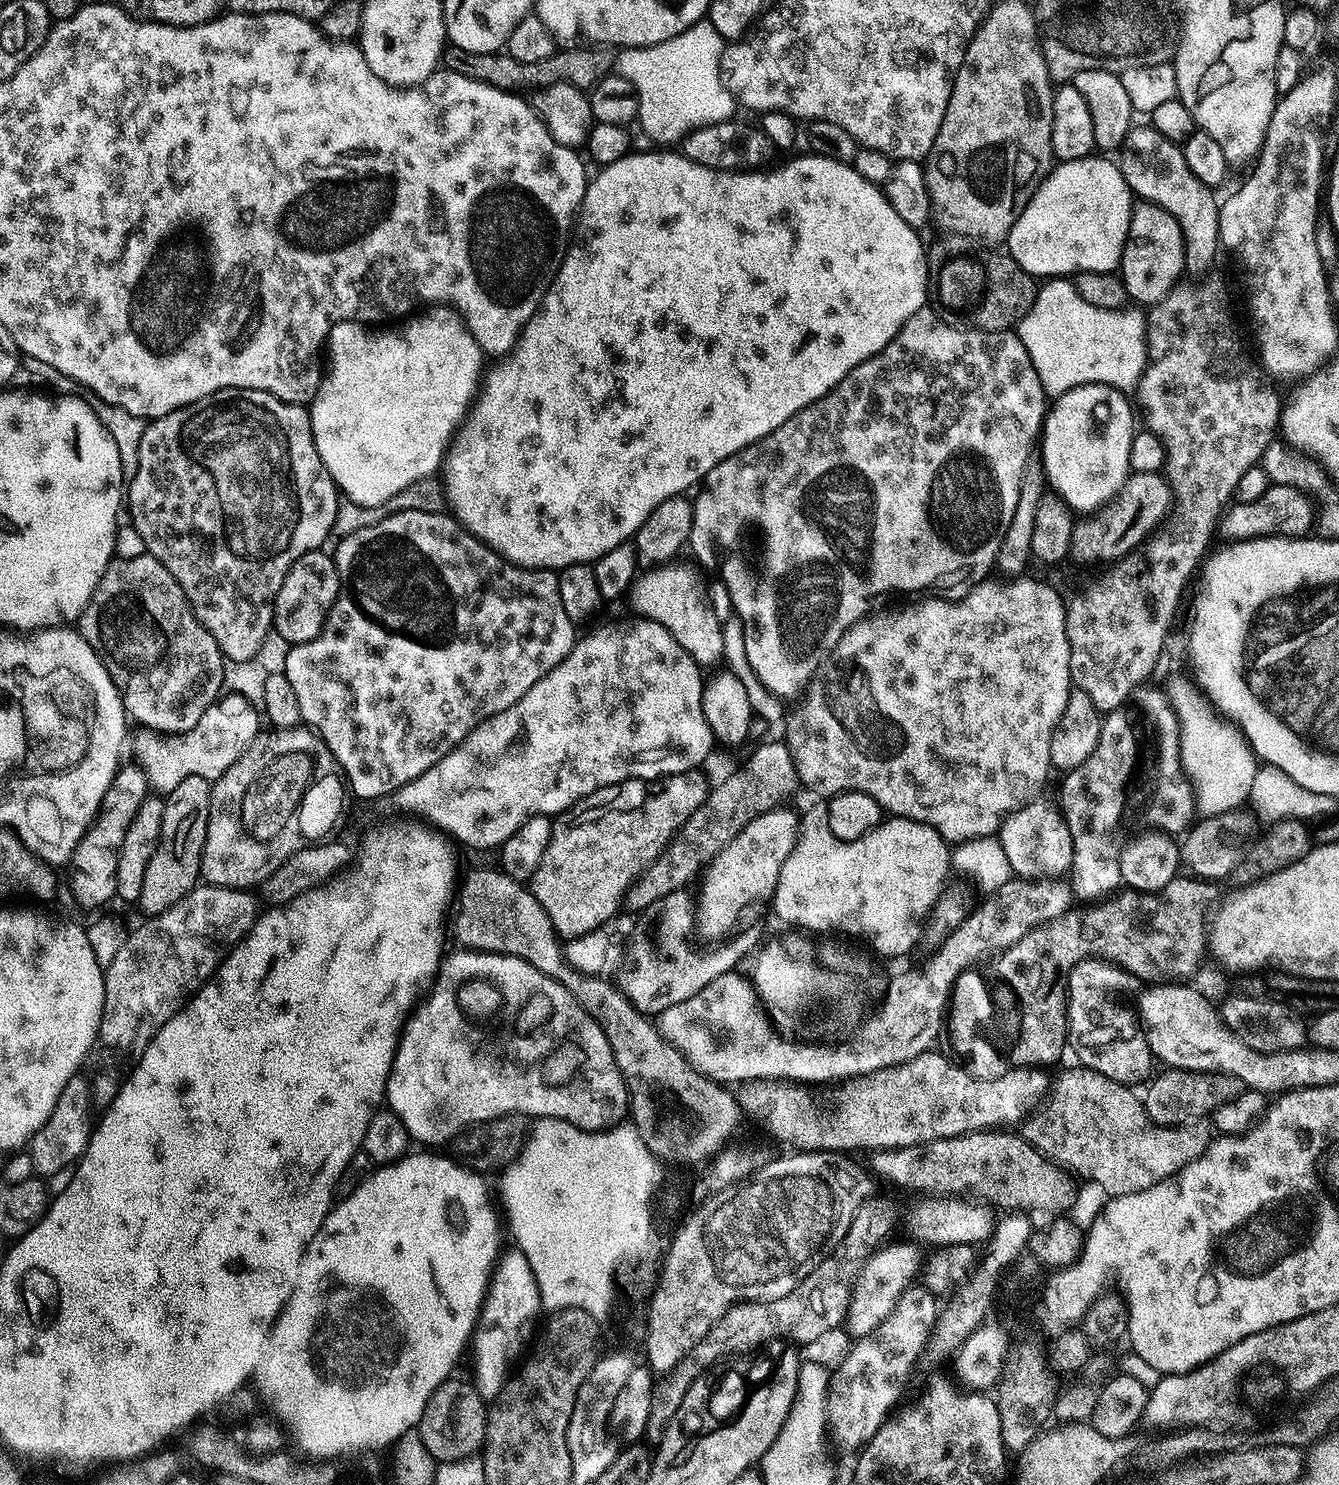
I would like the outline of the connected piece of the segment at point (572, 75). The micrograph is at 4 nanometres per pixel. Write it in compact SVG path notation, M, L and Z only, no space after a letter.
M568 46L565 50L557 50L550 58L546 58L541 64L523 64L518 62L514 57L500 52L467 52L461 48L449 47L446 52L446 64L451 71L458 74L466 74L466 78L474 78L486 82L495 88L503 88L505 90L522 90L526 84L536 84L532 86L543 86L545 84L573 84L575 88L581 90L591 90L604 76L609 75L614 68L614 56L607 47L604 46L588 46L592 48L572 48L576 46Z

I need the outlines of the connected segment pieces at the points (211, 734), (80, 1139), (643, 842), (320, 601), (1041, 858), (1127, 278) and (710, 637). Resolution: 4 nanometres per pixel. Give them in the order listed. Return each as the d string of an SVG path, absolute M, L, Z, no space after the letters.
M235 694L221 695L198 718L198 726L189 732L161 734L151 730L140 730L136 736L136 754L149 785L157 793L167 794L191 776L201 776L210 782L225 772L262 731L261 713L245 697Z
M84 1074L72 1076L70 1082L62 1086L62 1094L58 1094L58 1102L54 1102L54 1110L50 1110L50 1118L46 1118L46 1122L32 1135L30 1141L32 1166L37 1173L60 1172L67 1164L72 1166L79 1161L94 1127L92 1104L94 1088Z
M703 771L679 772L659 780L623 780L605 788L595 788L552 820L550 842L538 870L534 870L530 889L545 907L561 937L571 938L605 927L604 923L625 903L632 883L664 853L664 847L675 838L690 814L708 797L710 783Z
M317 550L302 554L294 566L286 574L286 582L282 582L282 590L278 590L274 602L272 622L278 634L282 634L290 645L310 642L318 638L326 618L340 593L340 572L336 569L336 561L327 551Z
M1040 803L1019 808L1004 820L998 833L1013 875L1019 879L1059 879L1072 866L1073 839L1062 813L1055 805Z
M1140 202L1133 207L1130 230L1118 269L1128 295L1137 305L1154 306L1181 283L1184 270L1184 235L1178 222L1156 204Z
M669 562L641 571L630 589L632 604L643 619L666 626L666 630L674 634L678 646L682 646L696 664L720 664L724 660L724 626L708 601L708 584L694 569L680 563Z

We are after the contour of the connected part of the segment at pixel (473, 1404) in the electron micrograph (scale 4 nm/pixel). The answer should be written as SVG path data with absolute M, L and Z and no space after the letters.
M449 1378L434 1390L422 1414L418 1431L426 1450L437 1462L467 1460L483 1449L488 1426L488 1404L478 1394L475 1383Z

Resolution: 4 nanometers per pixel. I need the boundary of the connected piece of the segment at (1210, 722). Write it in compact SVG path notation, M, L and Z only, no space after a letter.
M1191 679L1188 680L1174 681L1166 693L1180 723L1183 769L1190 774L1190 780L1195 788L1195 798L1204 816L1237 811L1251 794L1258 757L1235 723L1221 716L1213 708L1211 700Z

